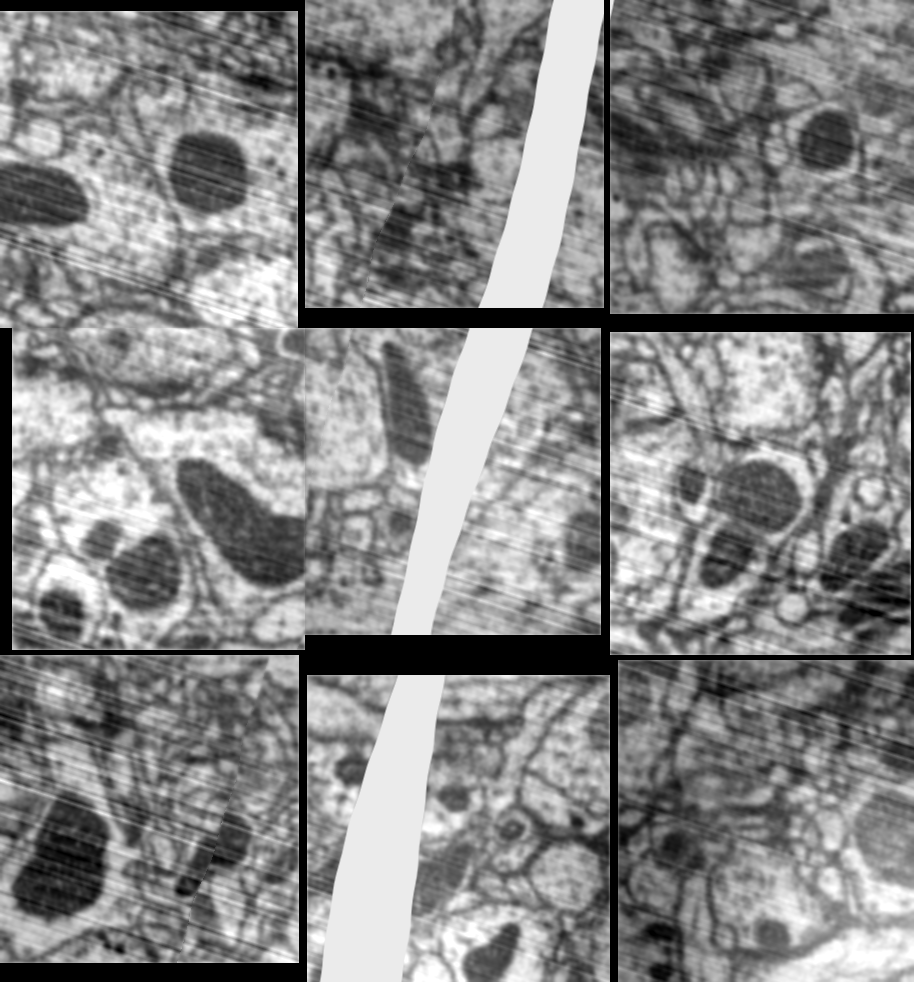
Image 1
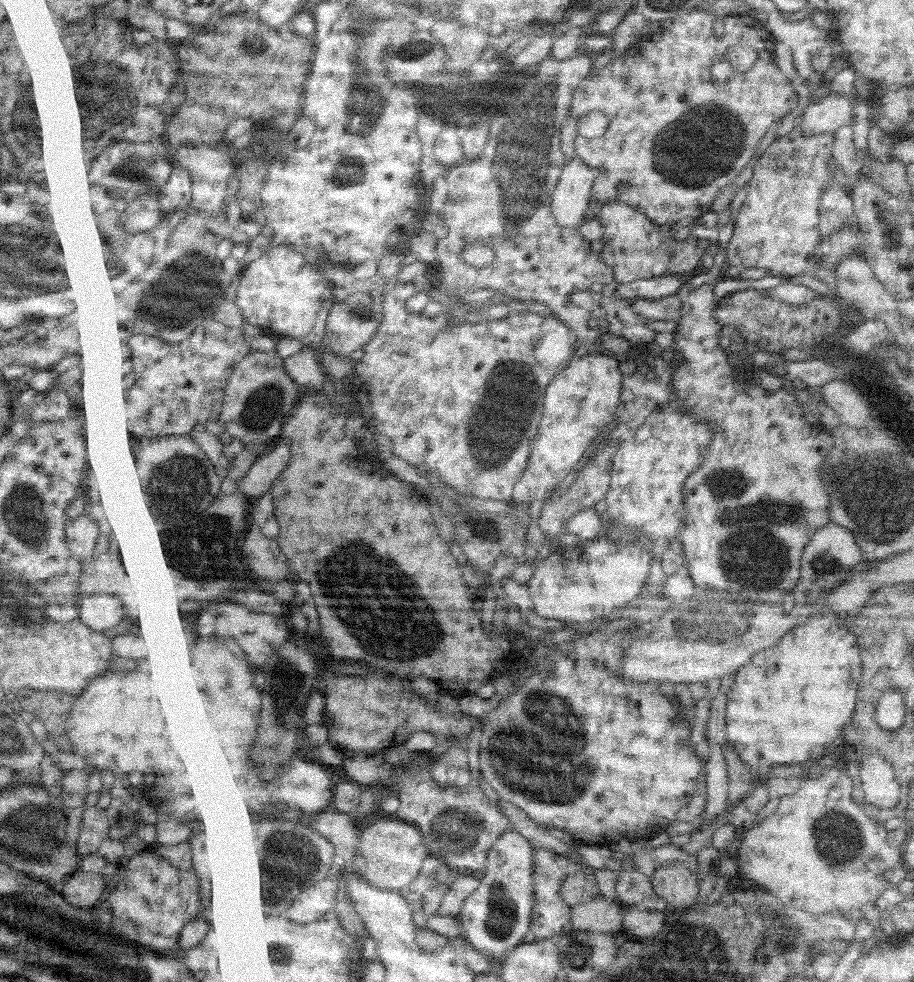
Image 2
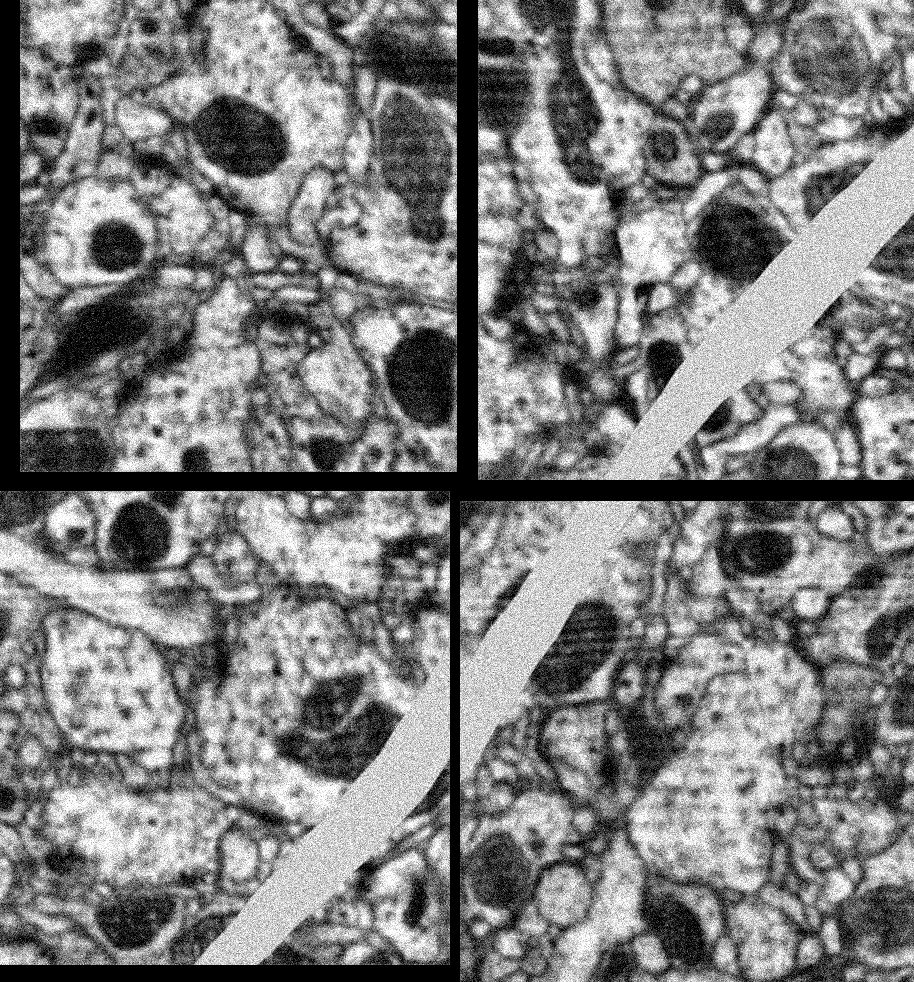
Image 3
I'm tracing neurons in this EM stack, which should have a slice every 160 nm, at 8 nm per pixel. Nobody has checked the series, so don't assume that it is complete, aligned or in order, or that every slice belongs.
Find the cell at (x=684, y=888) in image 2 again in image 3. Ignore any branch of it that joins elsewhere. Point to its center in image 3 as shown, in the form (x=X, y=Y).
(x=240, y=856)

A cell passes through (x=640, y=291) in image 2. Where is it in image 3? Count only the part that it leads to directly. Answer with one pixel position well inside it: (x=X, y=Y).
(x=255, y=250)

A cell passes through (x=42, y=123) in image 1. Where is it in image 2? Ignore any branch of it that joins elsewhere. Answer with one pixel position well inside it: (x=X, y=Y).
(x=834, y=111)

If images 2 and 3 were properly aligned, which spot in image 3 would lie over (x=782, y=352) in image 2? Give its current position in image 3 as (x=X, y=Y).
(x=144, y=339)

